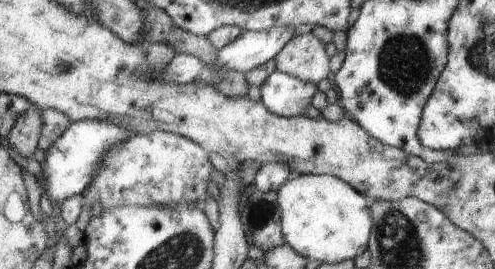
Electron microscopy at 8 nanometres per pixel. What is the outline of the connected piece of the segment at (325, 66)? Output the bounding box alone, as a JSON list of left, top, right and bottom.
[273,32,330,84]

